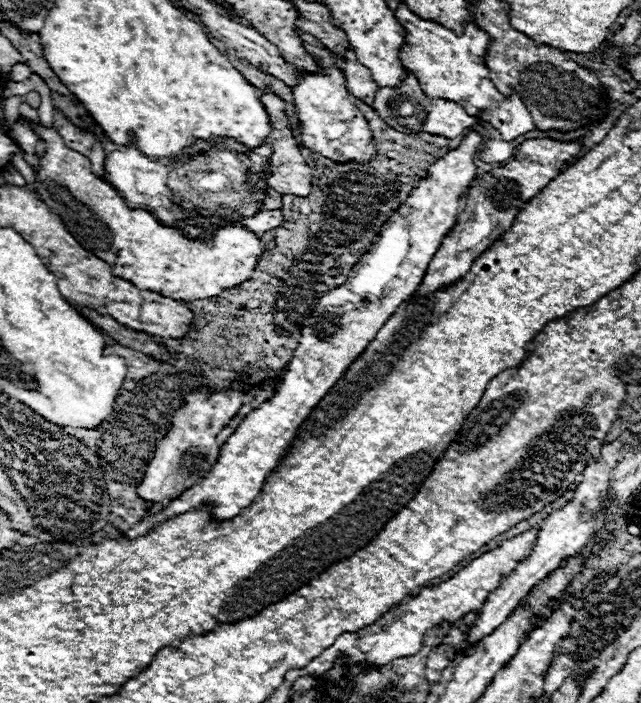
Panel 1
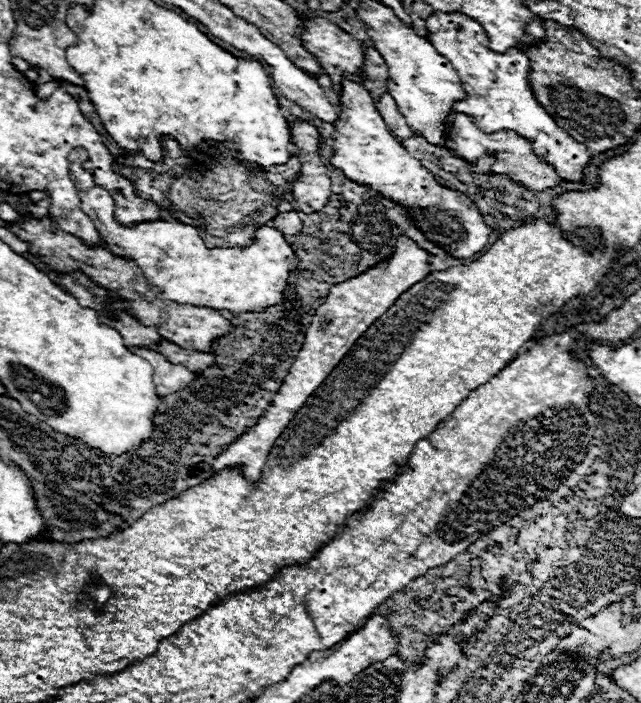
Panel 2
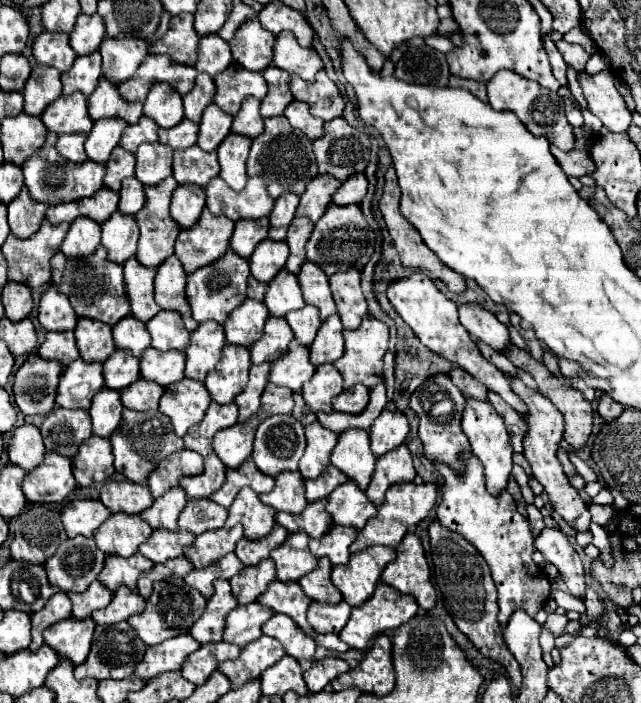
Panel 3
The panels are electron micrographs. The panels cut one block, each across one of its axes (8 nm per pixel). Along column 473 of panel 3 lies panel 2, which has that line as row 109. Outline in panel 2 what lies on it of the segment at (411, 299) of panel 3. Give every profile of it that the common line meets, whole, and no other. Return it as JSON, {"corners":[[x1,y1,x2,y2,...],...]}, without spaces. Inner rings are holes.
{"corners":[[348,78,342,80,340,116,332,126,334,156,330,158,330,164,340,168,344,176,378,190,384,198,396,204,410,208,412,216,416,216,416,226,452,256,468,258,484,248,492,228,486,226,478,208,464,194,440,186,434,176,402,148,402,144,386,128,382,116,374,108,370,92,362,84],[428,210,430,216,426,216]]}

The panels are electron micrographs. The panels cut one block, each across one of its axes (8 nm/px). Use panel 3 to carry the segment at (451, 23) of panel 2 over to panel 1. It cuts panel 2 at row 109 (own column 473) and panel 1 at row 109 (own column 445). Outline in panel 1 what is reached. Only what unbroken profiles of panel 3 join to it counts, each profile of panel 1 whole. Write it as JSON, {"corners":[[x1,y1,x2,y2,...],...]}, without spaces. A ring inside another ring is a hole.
{"corners":[[404,4,398,6,394,16,396,20,400,20,400,24,404,24,404,32,408,32,408,36,404,36,404,48,400,48,400,60,404,60,404,66,418,76,428,96,456,100,456,104,460,104,466,112,488,120,508,142,536,128,520,96,514,92,510,98,506,98,488,78,488,70,484,66,484,52,490,36,486,32,480,32,474,24,464,24,464,34,458,36,450,28,434,20,422,20]]}

